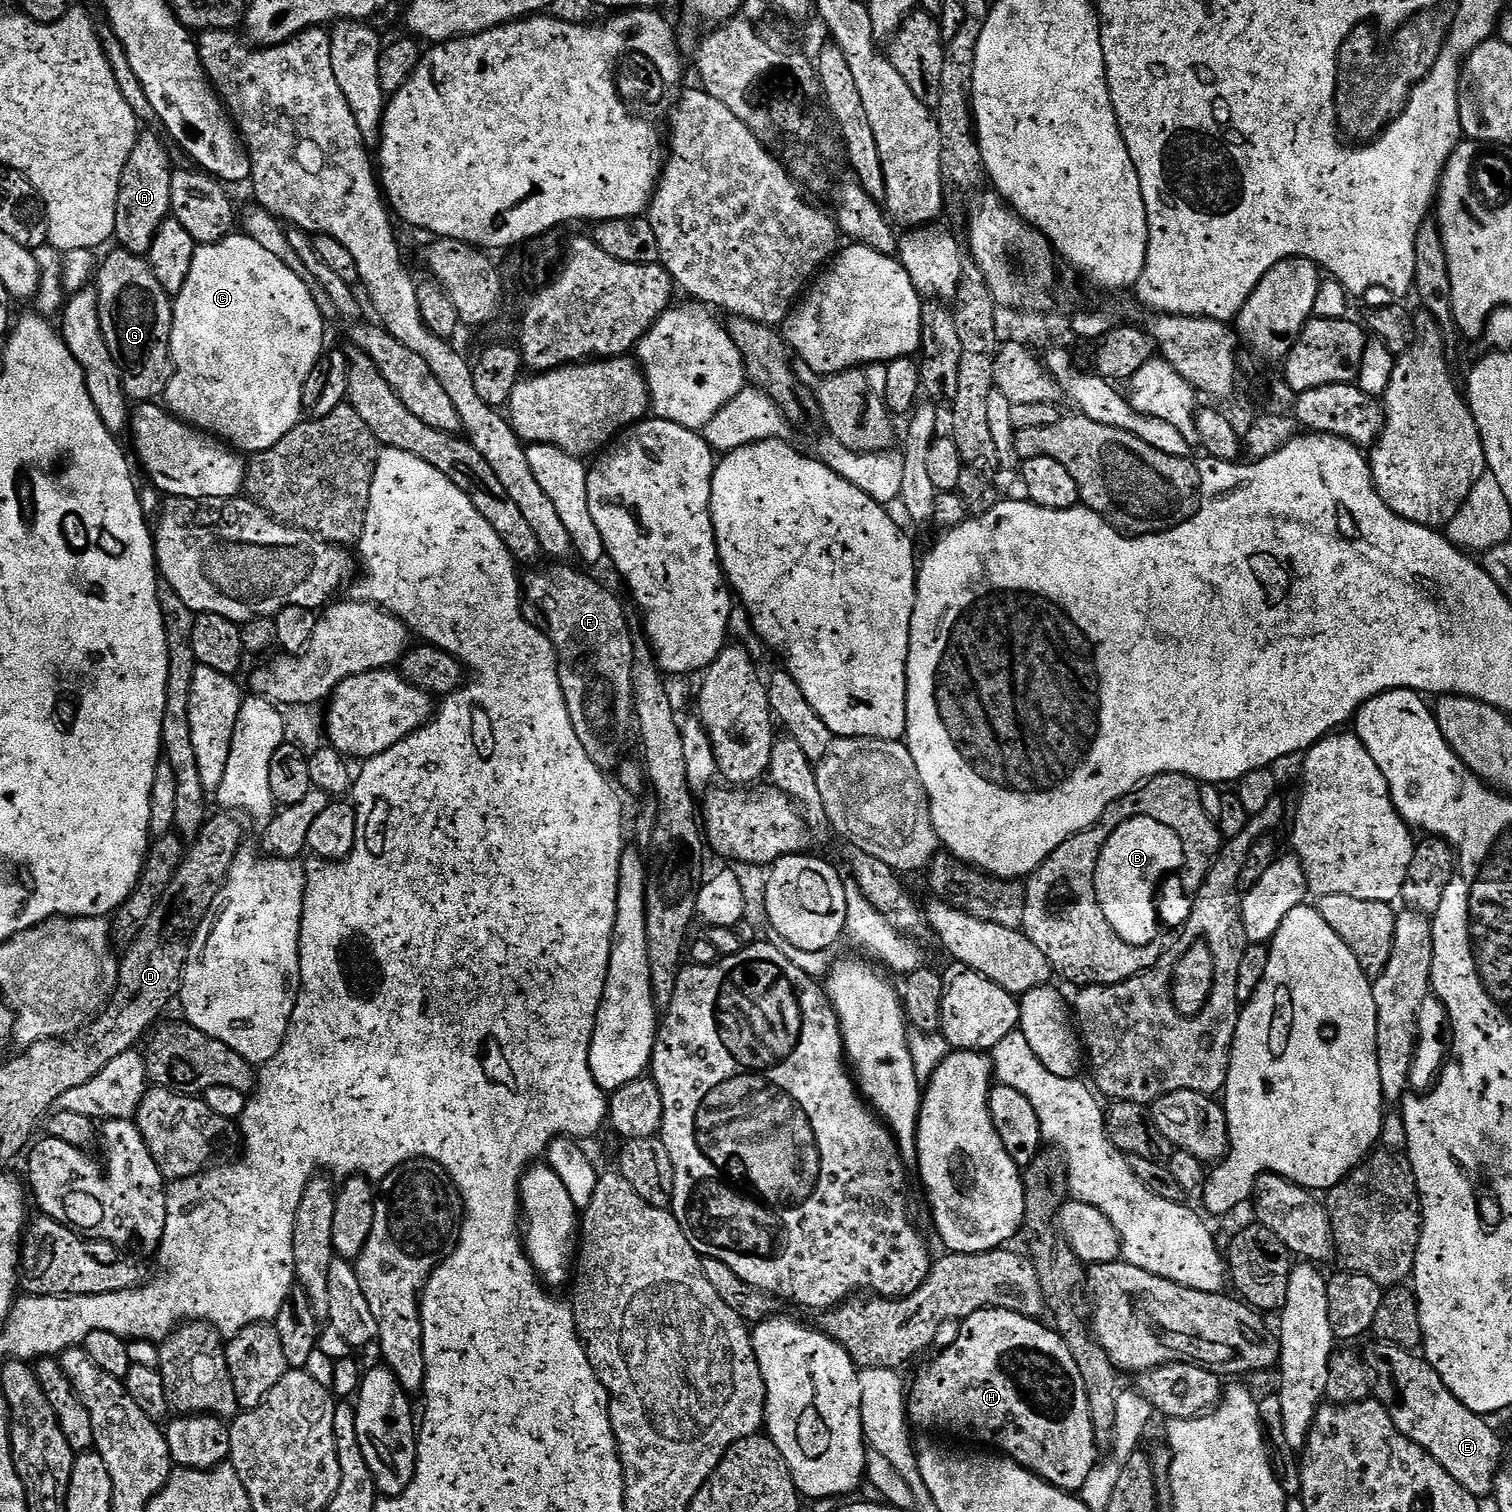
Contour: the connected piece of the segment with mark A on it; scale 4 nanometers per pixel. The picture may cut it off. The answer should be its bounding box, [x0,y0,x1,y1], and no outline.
[115,130,174,257]

